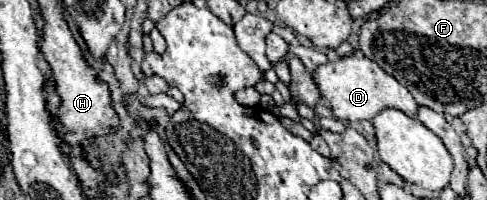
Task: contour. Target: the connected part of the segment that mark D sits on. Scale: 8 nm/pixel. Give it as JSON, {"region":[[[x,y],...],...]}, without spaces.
{"region":[[[346,56],[336,62],[328,62],[316,68],[314,80],[324,98],[330,100],[330,108],[334,116],[342,122],[356,122],[356,120],[370,120],[384,108],[402,110],[406,116],[416,116],[418,104],[410,96],[408,88],[402,86],[394,76],[386,74],[376,62],[364,56]]]}

